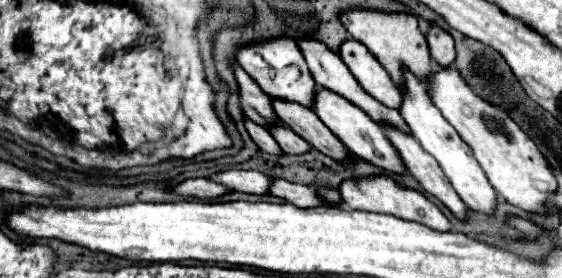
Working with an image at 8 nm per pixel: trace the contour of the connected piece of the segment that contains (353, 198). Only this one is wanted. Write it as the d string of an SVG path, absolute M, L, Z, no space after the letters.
M378 174L378 176L366 176L366 178L348 178L340 184L340 194L342 194L342 200L348 208L354 208L354 210L366 210L366 212L380 212L380 214L392 214L392 216L398 216L402 220L414 220L414 222L420 222L420 224L426 224L434 230L440 230L440 232L446 232L450 230L450 222L448 218L440 212L440 208L430 202L430 198L418 190L412 190L412 188L404 188L400 186L392 176L388 174Z

